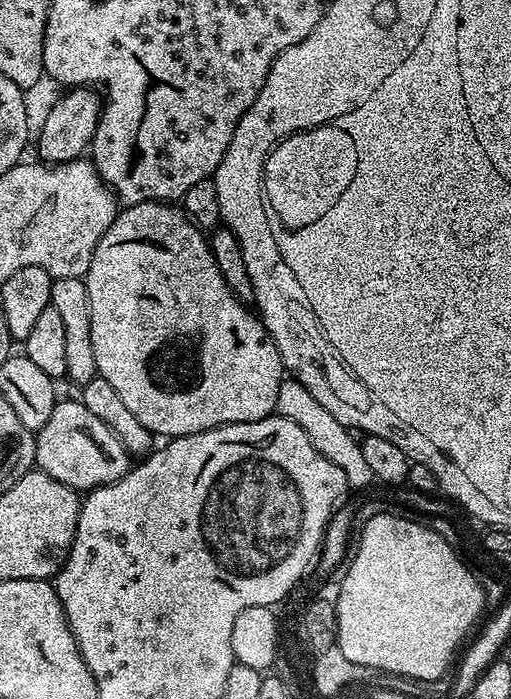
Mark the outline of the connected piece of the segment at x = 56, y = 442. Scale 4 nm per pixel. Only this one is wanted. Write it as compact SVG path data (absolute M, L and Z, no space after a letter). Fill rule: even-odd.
M57 399L54 410L46 426L42 426L34 434L36 437L35 467L41 472L50 474L62 486L75 488L77 493L87 494L94 488L101 488L122 478L130 467L128 452L118 442L118 438L102 422L102 418L90 414L79 399Z

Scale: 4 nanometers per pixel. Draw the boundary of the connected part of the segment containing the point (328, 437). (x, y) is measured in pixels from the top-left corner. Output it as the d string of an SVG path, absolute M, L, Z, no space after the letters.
M286 378L278 386L275 415L290 418L290 422L295 422L306 433L306 438L310 438L314 450L318 450L318 454L322 454L322 458L330 458L330 462L334 462L334 466L339 466L342 474L346 474L349 489L364 488L367 484L373 483L370 466L362 454L360 440L352 437L355 435L348 427L342 422L338 422L338 418L334 418L334 414L330 414L330 410L326 410L326 406L322 406L322 402L318 402L318 398L314 398L314 394L310 394L310 390L306 390L306 386L302 386L302 382Z

